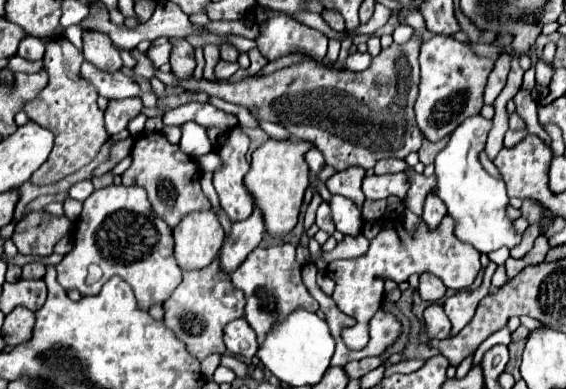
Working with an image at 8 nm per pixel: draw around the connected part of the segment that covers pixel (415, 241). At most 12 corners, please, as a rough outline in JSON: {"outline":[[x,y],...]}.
{"outline":[[384,219],[362,257],[336,259],[332,299],[358,323],[382,307],[384,279],[430,271],[472,285],[480,253],[456,221],[408,231]]}

